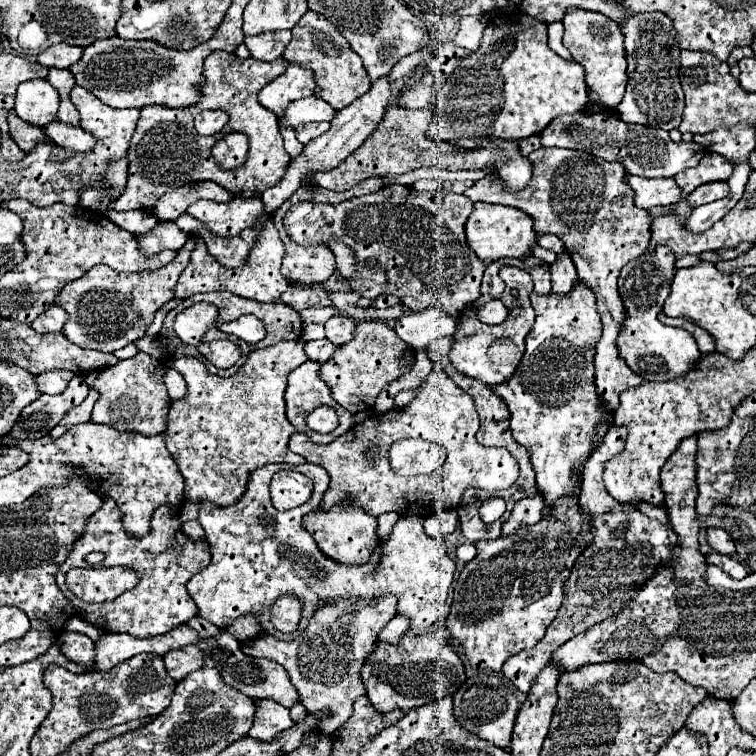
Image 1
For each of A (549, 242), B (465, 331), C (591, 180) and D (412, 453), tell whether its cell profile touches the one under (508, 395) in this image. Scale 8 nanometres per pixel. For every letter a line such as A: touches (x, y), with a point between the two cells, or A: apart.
A: apart
B: touches (525, 342)
C: touches (596, 344)
D: apart

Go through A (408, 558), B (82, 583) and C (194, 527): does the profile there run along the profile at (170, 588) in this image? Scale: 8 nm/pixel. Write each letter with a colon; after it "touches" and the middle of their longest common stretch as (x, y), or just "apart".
A: touches (197, 573)
B: touches (104, 567)
C: touches (189, 536)

